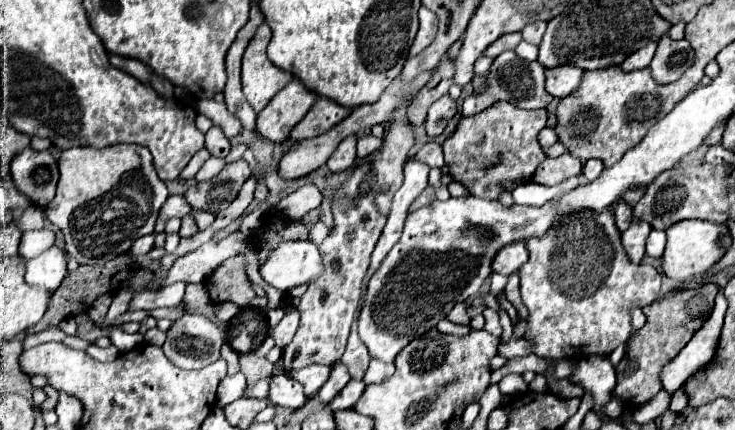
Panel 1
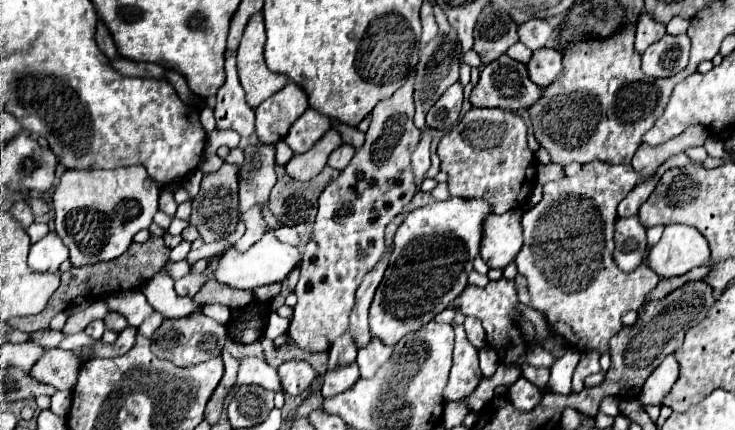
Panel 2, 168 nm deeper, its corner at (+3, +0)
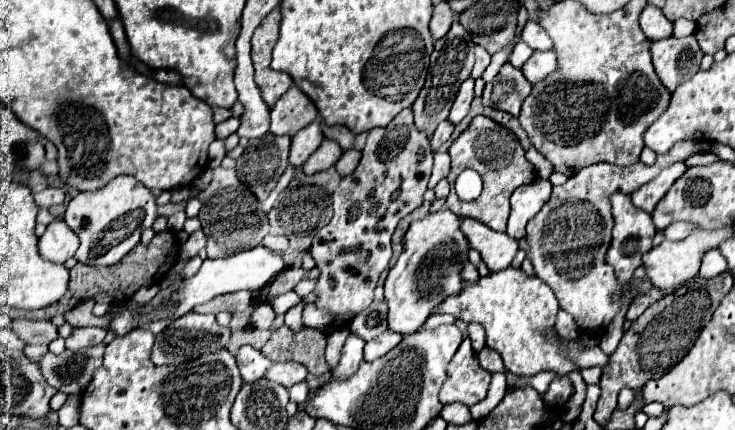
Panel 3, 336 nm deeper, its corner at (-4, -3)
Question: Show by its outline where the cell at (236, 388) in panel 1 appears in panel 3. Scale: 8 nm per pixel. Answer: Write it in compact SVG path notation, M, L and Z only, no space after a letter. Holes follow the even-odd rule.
M251 345L241 347L235 357L237 357L237 365L239 365L239 371L241 371L241 377L245 383L253 383L253 381L261 379L271 365L271 361L267 357L263 357L261 351L253 349Z

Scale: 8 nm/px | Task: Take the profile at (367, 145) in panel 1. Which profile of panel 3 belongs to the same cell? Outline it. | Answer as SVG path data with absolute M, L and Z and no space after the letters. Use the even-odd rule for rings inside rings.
M321 123L321 127L323 127L323 135L325 135L327 139L335 139L335 141L341 145L343 151L351 149L351 145L353 145L353 141L355 141L355 135L353 135L347 127L329 127L329 125L325 125L325 123Z

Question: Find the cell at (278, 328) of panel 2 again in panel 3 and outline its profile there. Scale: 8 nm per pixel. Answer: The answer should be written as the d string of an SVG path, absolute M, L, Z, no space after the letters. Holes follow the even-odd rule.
M257 303L253 313L249 315L249 323L255 329L273 329L273 323L275 323L273 307L269 303Z

